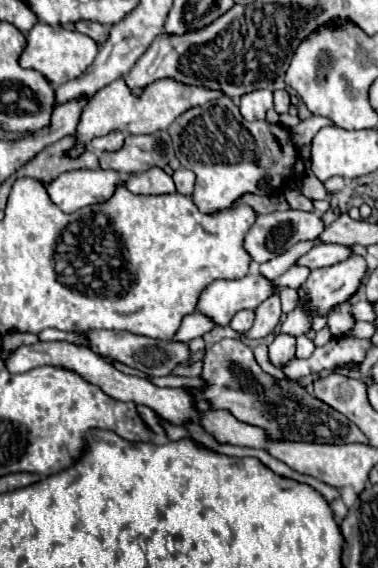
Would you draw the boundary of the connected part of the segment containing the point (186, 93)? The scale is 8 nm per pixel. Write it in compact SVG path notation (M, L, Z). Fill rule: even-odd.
M119 78L113 84L101 88L101 92L97 92L97 96L91 96L85 104L75 132L75 146L67 150L67 156L79 158L89 148L93 138L107 136L115 130L125 134L153 134L157 130L167 130L169 124L177 120L187 108L205 104L217 96L221 96L221 92L209 92L207 88L189 88L185 84L177 84L177 80L157 80L149 84L149 88L145 88L141 98L135 98L125 86L123 78Z

